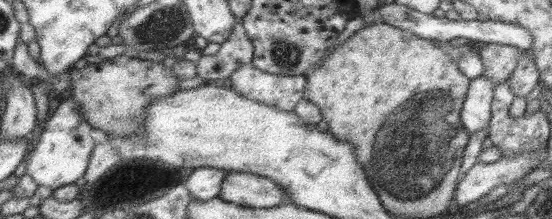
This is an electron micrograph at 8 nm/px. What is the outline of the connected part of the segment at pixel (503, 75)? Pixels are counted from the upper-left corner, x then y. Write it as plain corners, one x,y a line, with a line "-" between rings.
499,43
478,44
478,55
484,65
483,76
491,79
494,85
508,81
515,71
521,50
512,45

